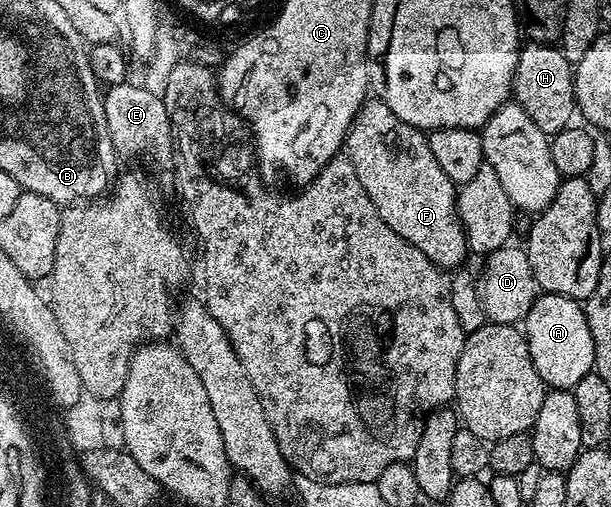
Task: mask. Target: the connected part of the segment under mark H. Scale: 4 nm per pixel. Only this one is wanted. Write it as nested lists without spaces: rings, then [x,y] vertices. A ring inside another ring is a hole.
[[[527,41],[519,49],[512,98],[524,108],[524,112],[528,112],[528,116],[532,116],[532,124],[547,136],[560,132],[575,121],[574,72],[571,62],[557,45]]]

